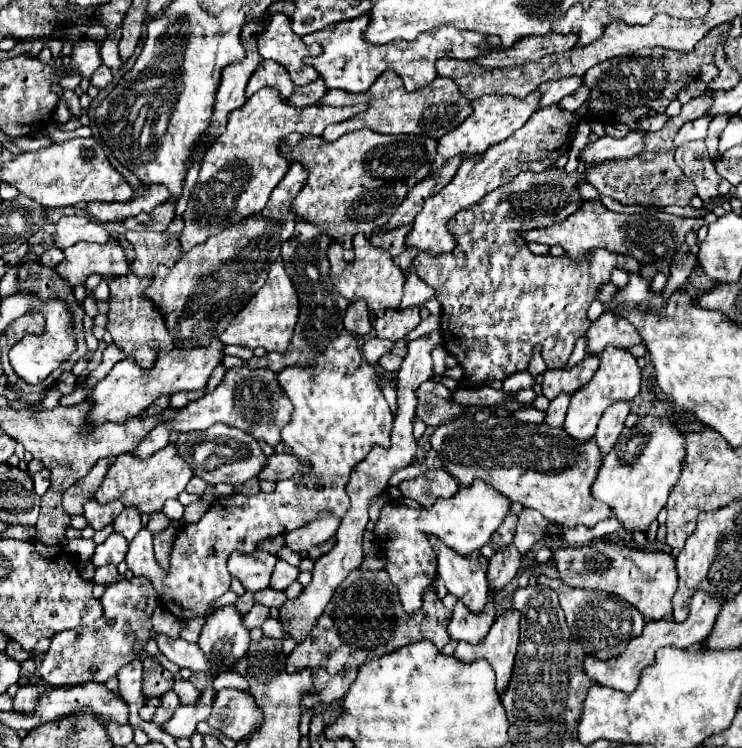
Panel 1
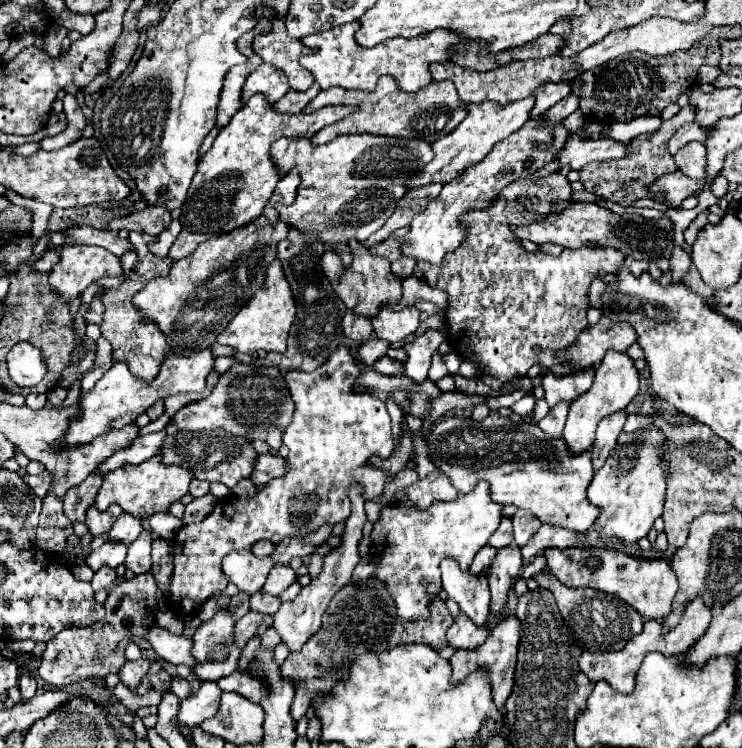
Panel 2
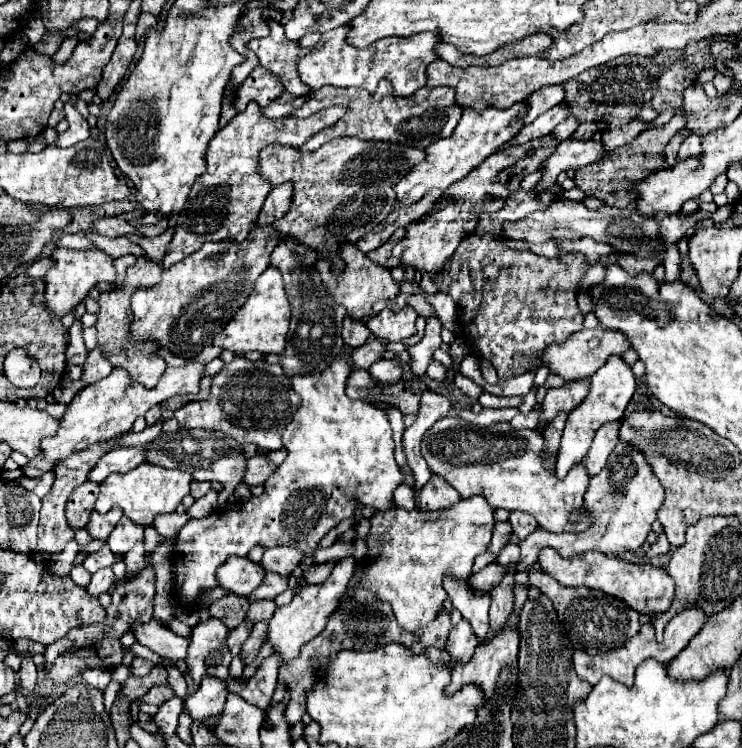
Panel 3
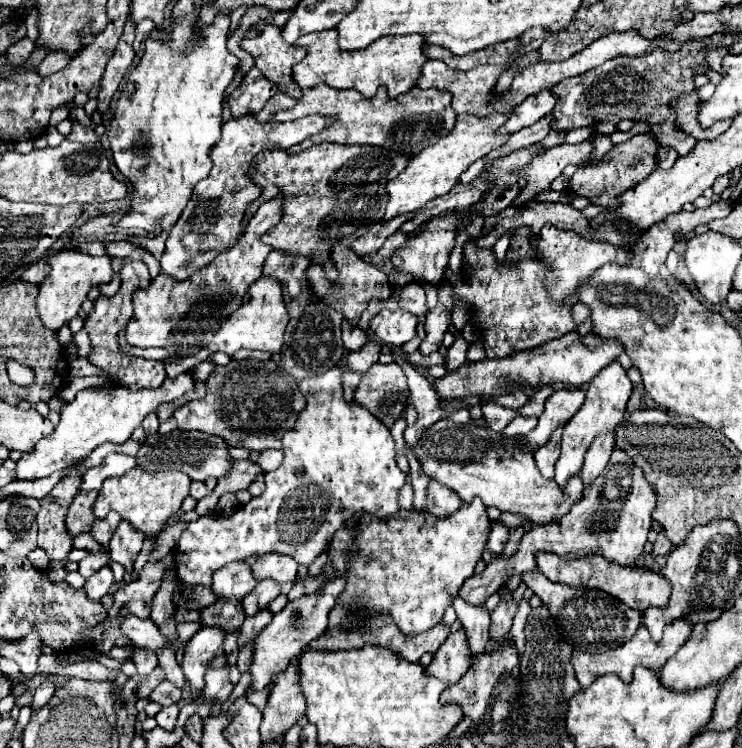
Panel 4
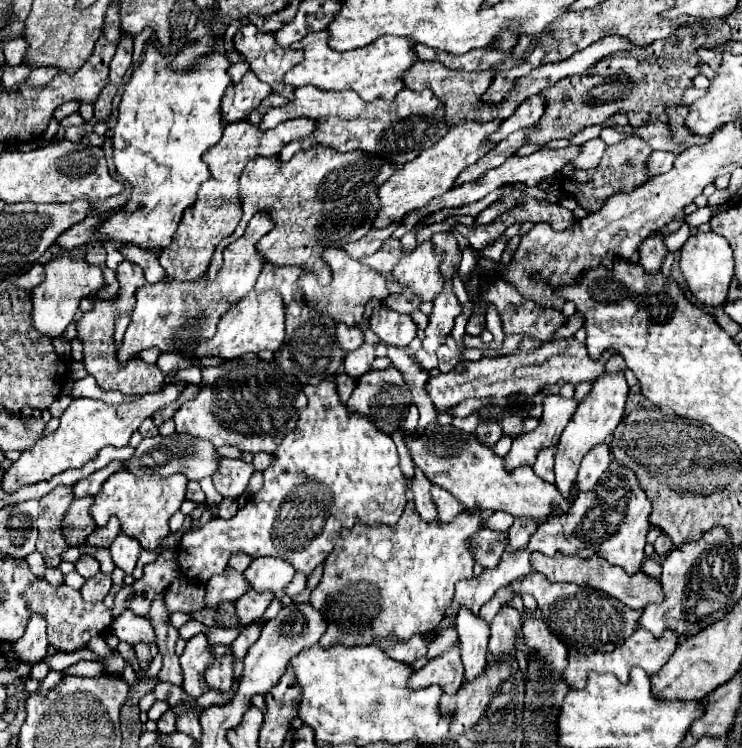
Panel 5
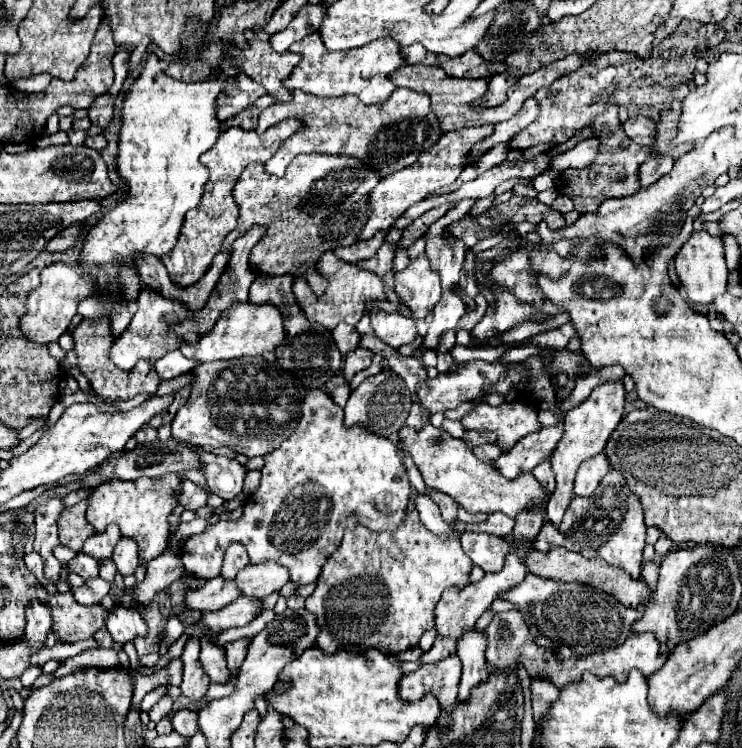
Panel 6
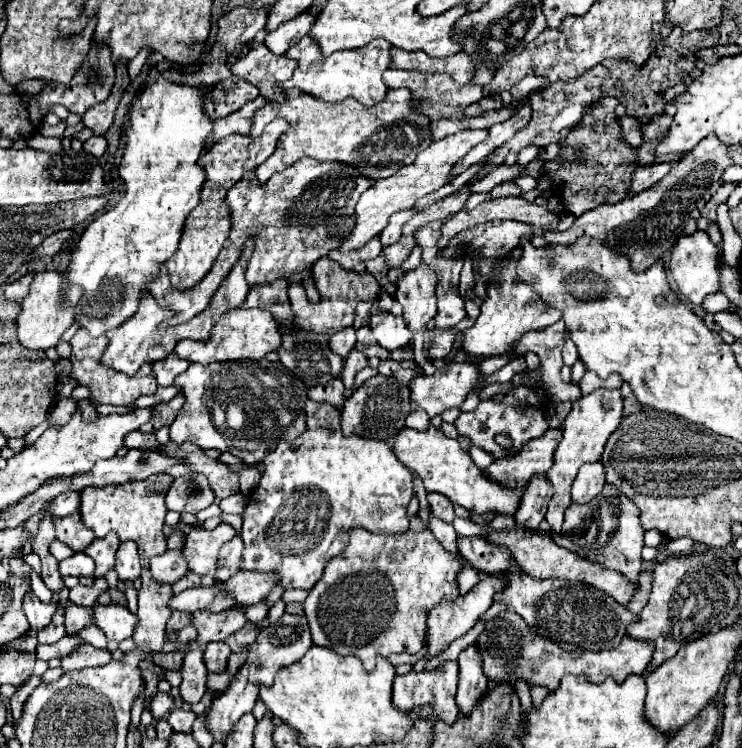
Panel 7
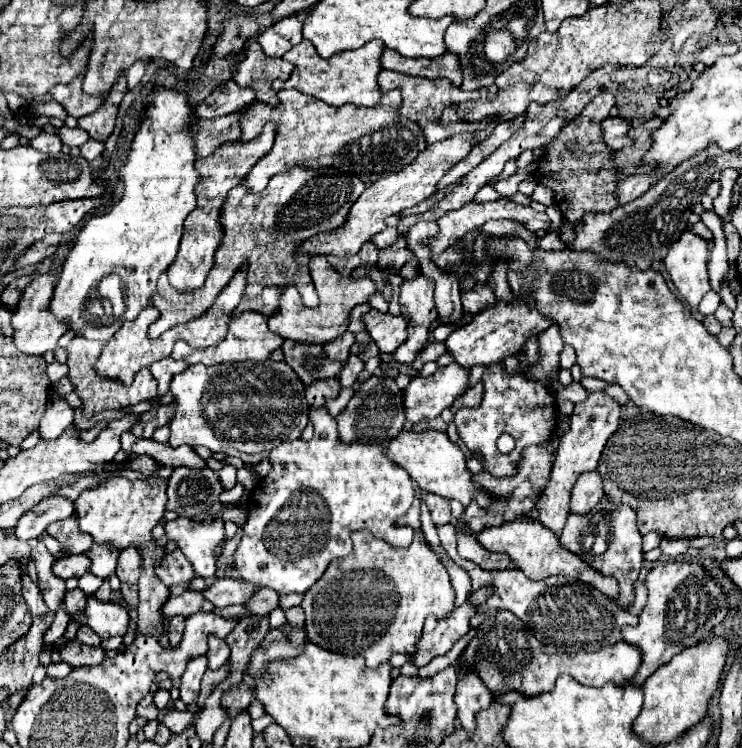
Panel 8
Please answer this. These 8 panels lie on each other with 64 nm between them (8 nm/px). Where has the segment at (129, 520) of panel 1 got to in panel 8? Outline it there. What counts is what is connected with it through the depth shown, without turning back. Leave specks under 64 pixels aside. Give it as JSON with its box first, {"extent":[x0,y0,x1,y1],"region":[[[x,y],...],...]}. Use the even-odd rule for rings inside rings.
{"extent":[116,546,140,584],"region":[[[126,546],[122,548],[120,556],[118,556],[118,566],[116,566],[116,576],[120,578],[120,582],[128,582],[128,584],[136,584],[140,578],[140,552],[134,546]]]}

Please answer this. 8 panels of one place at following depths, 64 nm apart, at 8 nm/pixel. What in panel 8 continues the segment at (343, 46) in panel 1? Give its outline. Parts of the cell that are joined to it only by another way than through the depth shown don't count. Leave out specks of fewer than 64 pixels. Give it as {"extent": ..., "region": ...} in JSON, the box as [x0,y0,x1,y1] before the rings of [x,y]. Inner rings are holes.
{"extent":[284,40,384,106],"region":[[[302,40],[298,46],[294,46],[292,50],[284,54],[286,60],[294,62],[294,72],[284,82],[284,88],[296,88],[332,106],[342,106],[348,102],[356,106],[376,106],[382,98],[382,90],[378,86],[378,74],[382,70],[382,64],[380,64],[382,52],[384,52],[384,42],[370,40],[358,50],[338,52],[332,58],[324,60],[318,56],[316,48],[312,48],[310,40]]]}

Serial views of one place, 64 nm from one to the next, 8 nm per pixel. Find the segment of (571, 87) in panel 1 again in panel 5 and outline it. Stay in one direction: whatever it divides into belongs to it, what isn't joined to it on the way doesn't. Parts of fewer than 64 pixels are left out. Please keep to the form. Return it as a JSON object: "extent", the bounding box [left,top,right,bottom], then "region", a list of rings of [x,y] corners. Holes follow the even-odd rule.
{"extent":[490,94,546,142],"region":[[[536,94],[536,96],[530,96],[528,100],[524,100],[520,104],[520,108],[516,108],[516,112],[506,118],[500,128],[494,132],[494,136],[490,138],[492,142],[500,142],[504,140],[508,134],[520,130],[520,128],[528,128],[528,126],[534,126],[538,124],[538,120],[542,118],[544,114],[544,108],[546,108],[546,98],[542,94]]]}

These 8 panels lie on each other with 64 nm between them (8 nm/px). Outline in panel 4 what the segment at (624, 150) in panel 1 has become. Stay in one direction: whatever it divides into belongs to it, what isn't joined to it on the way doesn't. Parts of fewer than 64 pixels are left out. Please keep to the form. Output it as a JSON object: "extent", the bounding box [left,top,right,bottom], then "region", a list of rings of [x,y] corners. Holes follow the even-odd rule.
{"extent":[520,142,594,198],"region":[[[580,142],[580,144],[560,144],[544,152],[544,156],[536,156],[532,164],[528,164],[528,170],[520,172],[520,178],[528,180],[528,186],[522,190],[522,198],[534,198],[546,190],[550,190],[550,184],[554,178],[558,178],[568,164],[574,166],[586,166],[592,158],[594,144]]]}

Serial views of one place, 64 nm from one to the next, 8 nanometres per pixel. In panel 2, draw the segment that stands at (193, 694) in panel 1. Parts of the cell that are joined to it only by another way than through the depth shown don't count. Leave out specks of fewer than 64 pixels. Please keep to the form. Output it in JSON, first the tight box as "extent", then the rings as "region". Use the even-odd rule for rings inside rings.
{"extent":[170,678,192,700],"region":[[[174,678],[172,680],[172,686],[170,690],[180,698],[180,700],[186,700],[188,696],[192,696],[192,688],[190,688],[190,682],[184,680],[184,678]]]}

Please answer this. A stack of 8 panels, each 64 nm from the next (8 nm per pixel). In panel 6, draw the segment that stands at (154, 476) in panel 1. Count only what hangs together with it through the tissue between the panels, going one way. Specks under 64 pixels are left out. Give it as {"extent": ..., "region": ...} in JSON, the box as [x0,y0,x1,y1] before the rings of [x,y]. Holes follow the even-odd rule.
{"extent":[86,474,182,562],"region":[[[166,474],[158,480],[154,478],[138,478],[138,480],[120,480],[112,478],[100,484],[92,496],[88,498],[86,518],[96,528],[96,532],[104,532],[108,524],[118,524],[122,536],[134,538],[140,546],[140,558],[146,562],[160,556],[168,548],[170,540],[170,524],[168,518],[178,506],[182,478],[178,474]]]}

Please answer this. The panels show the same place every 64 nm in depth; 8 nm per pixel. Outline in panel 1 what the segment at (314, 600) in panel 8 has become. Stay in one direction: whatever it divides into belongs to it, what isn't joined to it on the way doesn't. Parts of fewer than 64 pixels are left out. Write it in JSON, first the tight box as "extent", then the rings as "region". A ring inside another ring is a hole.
{"extent":[374,478,510,612],"region":[[[476,478],[470,486],[460,486],[458,492],[450,500],[436,500],[432,508],[426,512],[418,512],[418,516],[412,516],[412,508],[400,504],[400,502],[388,502],[380,510],[380,518],[374,526],[374,534],[380,540],[380,548],[386,554],[386,570],[390,574],[390,580],[398,588],[400,602],[406,612],[416,612],[422,604],[422,592],[432,584],[432,578],[436,578],[436,552],[432,552],[430,542],[424,538],[424,534],[438,536],[444,544],[454,548],[458,554],[472,554],[480,550],[494,530],[502,524],[506,514],[510,512],[510,500],[490,488],[484,480]]]}

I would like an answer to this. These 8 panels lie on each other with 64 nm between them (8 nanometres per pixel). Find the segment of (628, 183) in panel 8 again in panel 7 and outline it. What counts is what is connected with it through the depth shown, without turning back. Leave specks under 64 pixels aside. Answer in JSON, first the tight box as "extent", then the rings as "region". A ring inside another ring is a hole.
{"extent":[630,162,670,194],"region":[[[654,162],[650,166],[638,166],[634,170],[634,178],[632,178],[632,186],[630,186],[630,194],[640,192],[640,190],[648,190],[652,184],[656,184],[668,170],[670,170],[670,162]]]}

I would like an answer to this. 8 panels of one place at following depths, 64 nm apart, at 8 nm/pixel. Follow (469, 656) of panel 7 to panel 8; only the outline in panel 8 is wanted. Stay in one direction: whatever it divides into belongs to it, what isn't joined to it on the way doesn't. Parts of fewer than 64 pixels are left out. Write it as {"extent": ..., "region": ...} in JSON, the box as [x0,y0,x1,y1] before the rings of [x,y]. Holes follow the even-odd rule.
{"extent":[456,668,492,732],"region":[[[462,668],[456,686],[456,706],[458,706],[458,722],[472,732],[474,730],[474,714],[484,710],[492,702],[492,692],[484,686],[476,670]]]}

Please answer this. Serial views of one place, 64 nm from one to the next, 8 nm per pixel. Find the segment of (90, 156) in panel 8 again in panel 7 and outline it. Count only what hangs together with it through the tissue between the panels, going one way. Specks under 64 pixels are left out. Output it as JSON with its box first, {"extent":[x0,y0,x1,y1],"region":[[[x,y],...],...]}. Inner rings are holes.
{"extent":[84,136,106,158],"region":[[[92,136],[84,142],[84,150],[96,158],[100,158],[106,152],[106,138],[104,136]]]}

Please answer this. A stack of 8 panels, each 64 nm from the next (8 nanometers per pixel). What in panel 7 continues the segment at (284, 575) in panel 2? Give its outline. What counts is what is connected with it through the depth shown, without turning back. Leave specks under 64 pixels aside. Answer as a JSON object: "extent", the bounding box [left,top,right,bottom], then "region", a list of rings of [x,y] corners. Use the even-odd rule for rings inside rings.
{"extent":[192,606,248,648],"region":[[[236,606],[230,610],[224,610],[220,614],[200,610],[196,612],[196,620],[192,622],[198,630],[198,644],[200,648],[206,648],[208,642],[220,642],[226,640],[232,632],[238,632],[248,622],[244,614],[246,606]]]}

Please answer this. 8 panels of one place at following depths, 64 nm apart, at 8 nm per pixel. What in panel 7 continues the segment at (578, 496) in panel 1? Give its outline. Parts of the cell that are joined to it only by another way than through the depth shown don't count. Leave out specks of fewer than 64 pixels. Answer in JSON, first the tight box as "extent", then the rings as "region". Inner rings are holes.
{"extent":[392,424,526,516],"region":[[[432,424],[424,432],[418,432],[412,428],[400,430],[392,450],[404,466],[414,470],[422,478],[428,492],[440,492],[448,496],[452,502],[464,506],[468,512],[474,512],[474,514],[500,512],[504,516],[514,516],[526,490],[526,486],[510,488],[506,484],[492,480],[484,470],[480,470],[474,464],[470,452],[460,448],[458,440],[448,438],[440,428],[434,428]]]}

